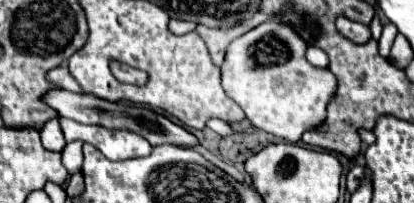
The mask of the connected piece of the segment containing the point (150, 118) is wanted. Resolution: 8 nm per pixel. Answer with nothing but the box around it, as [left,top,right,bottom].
[41,89,199,147]

